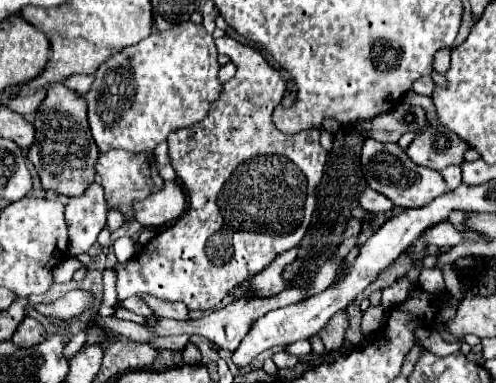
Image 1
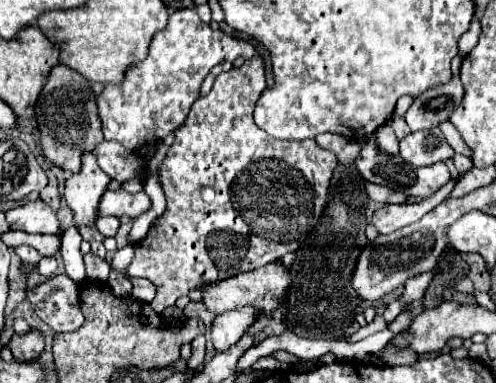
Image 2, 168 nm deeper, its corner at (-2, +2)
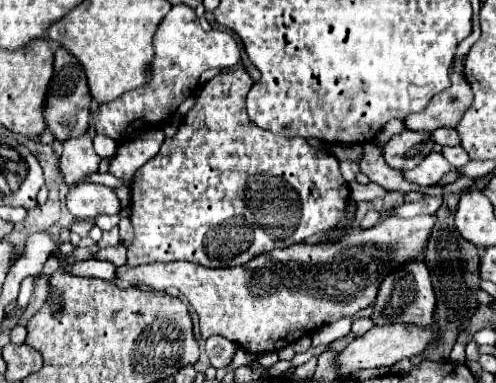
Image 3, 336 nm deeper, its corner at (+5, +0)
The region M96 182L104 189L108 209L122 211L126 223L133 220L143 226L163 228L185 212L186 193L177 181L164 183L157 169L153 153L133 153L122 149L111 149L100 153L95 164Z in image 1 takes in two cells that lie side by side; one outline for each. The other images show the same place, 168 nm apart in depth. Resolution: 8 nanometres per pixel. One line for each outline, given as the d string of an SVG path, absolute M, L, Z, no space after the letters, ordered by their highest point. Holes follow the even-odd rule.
M111 149L100 153L95 164L95 171L95 180L104 189L108 209L122 211L126 223L134 220L132 203L136 200L147 199L147 196L164 188L164 180L157 169L157 161L153 153L133 153L122 149Z
M177 181L164 183L164 188L132 203L134 220L143 226L163 228L185 212L186 193Z

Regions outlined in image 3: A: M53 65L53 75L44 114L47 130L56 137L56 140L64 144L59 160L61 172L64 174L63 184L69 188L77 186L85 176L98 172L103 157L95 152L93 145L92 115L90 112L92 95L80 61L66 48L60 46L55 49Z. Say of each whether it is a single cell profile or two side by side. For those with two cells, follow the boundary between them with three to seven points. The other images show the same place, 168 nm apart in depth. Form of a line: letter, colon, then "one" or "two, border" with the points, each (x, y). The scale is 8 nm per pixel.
A: two, border (90, 132), (82, 132), (62, 142)

